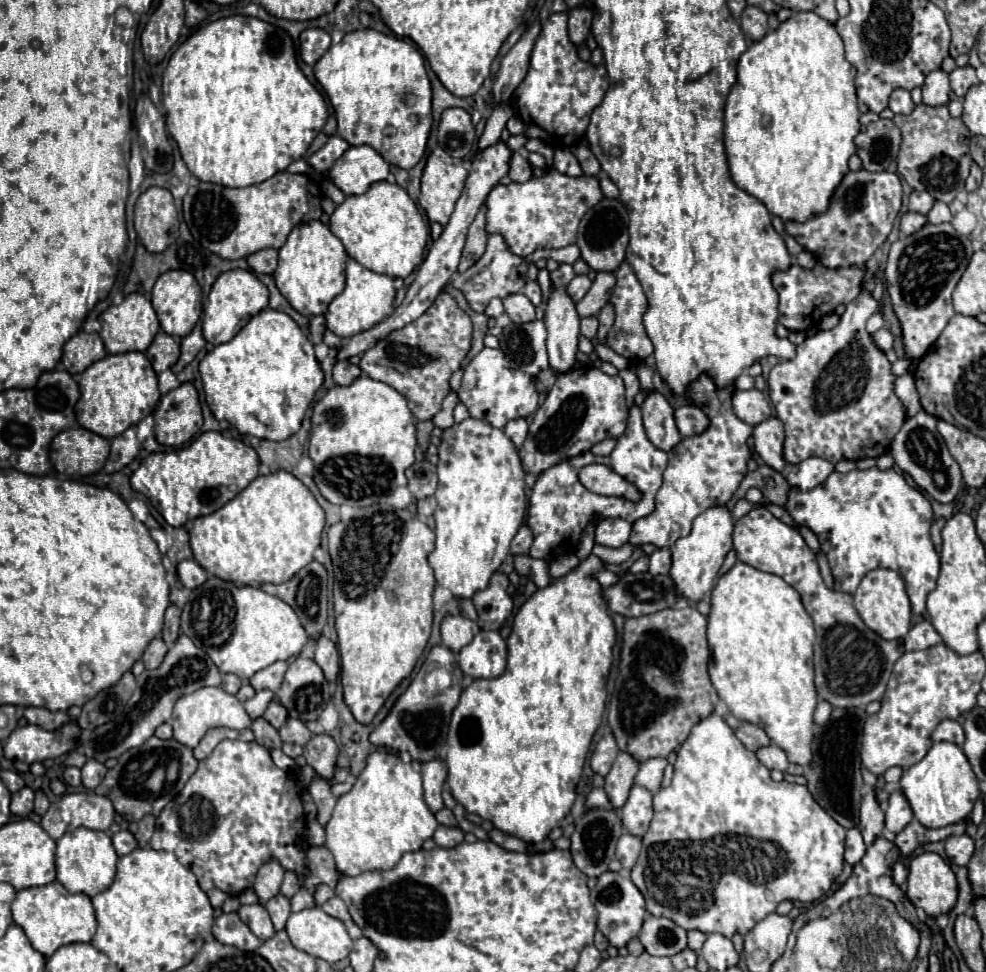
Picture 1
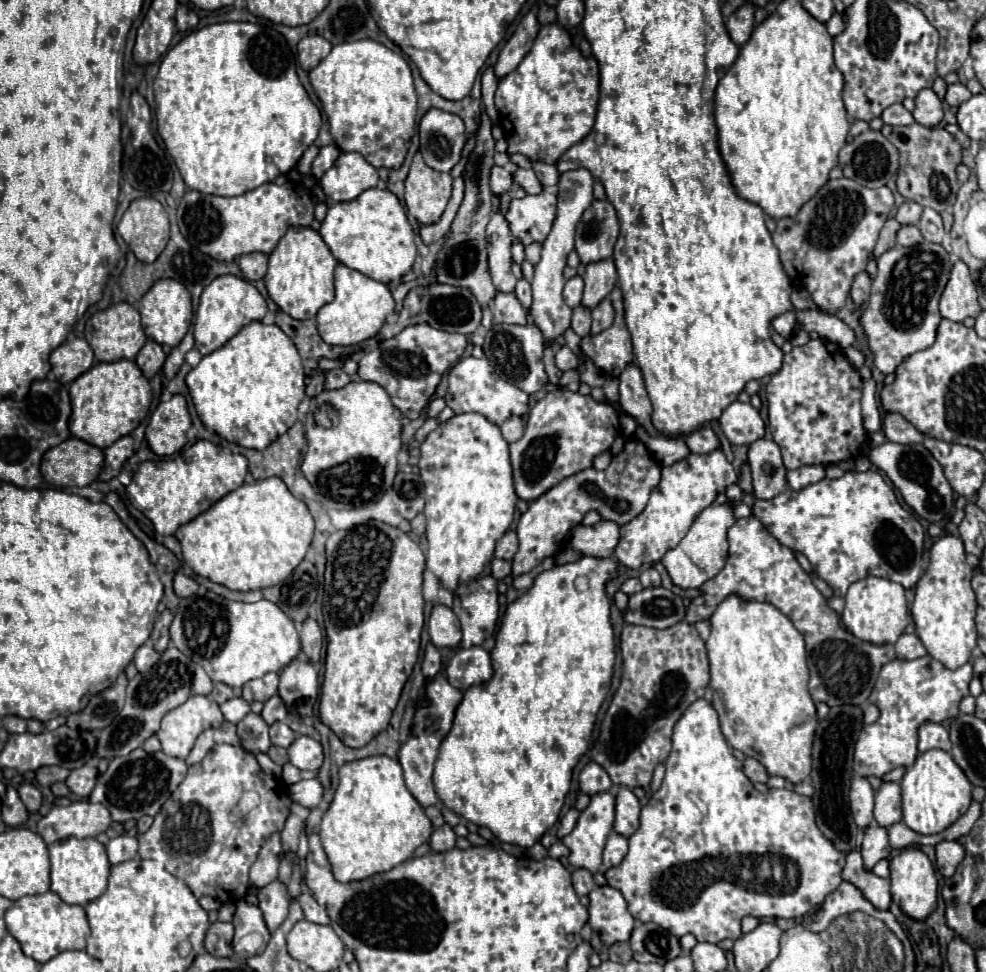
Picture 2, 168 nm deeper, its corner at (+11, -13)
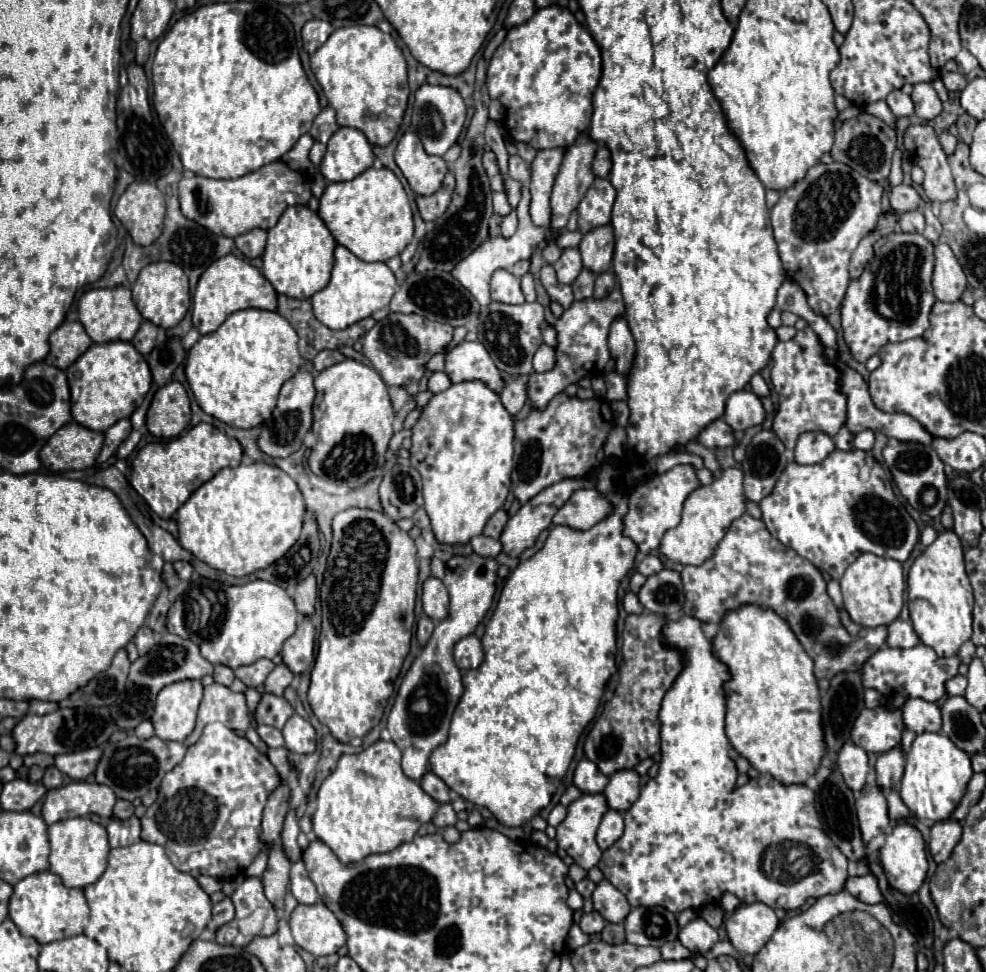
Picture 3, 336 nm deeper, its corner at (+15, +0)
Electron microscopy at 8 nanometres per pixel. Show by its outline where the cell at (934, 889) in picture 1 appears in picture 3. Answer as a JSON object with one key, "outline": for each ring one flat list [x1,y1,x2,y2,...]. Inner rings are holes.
{"outline":[[898,823,880,849,880,863,884,863,882,869,894,889,906,895,916,893,928,873,922,833,908,823]]}

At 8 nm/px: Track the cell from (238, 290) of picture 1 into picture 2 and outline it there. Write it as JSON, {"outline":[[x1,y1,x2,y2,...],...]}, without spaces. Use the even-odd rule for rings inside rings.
{"outline":[[218,276,204,288,200,296,200,306,196,310,196,322,194,322,194,340,200,354,210,354,218,348,222,348,232,336,240,332,246,324,254,320,262,320,268,312,264,296,256,290,254,284,250,284,244,278,238,276]]}

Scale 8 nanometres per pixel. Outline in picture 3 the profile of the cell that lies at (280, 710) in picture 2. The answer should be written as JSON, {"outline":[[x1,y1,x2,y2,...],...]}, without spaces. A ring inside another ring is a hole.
{"outline":[[280,663,280,665,276,665,276,669,268,675,268,679,266,679,266,683,264,683,264,689,266,689,266,693,272,693,272,695,282,697,282,695,284,695,284,689,286,689,288,685,292,685,292,679,294,679,294,675,288,671,288,667,284,667,284,663]]}

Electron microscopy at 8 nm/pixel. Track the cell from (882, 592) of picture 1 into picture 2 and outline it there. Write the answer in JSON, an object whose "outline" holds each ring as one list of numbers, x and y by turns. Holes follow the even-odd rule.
{"outline":[[868,576,864,580,850,584,844,600,846,600,846,604,844,604,842,620,844,620,846,628,864,642,894,644,898,640,898,636,904,632,904,628,908,626,908,604,906,604,902,584,896,584,892,580,878,578,878,576]]}

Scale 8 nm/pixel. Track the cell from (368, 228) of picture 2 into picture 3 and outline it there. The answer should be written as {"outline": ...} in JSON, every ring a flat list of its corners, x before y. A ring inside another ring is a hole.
{"outline":[[366,169,352,181,330,183,322,197,318,215,334,235,336,243,352,251,362,261,388,261,400,255,414,235,412,209,398,177,382,169]]}

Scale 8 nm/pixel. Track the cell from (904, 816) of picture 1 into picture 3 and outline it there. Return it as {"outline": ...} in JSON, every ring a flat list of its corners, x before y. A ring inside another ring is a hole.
{"outline":[[900,747,878,757,878,761,876,761,876,785,882,791,890,791,896,785,900,785,902,773,904,773,904,755,902,755]]}

